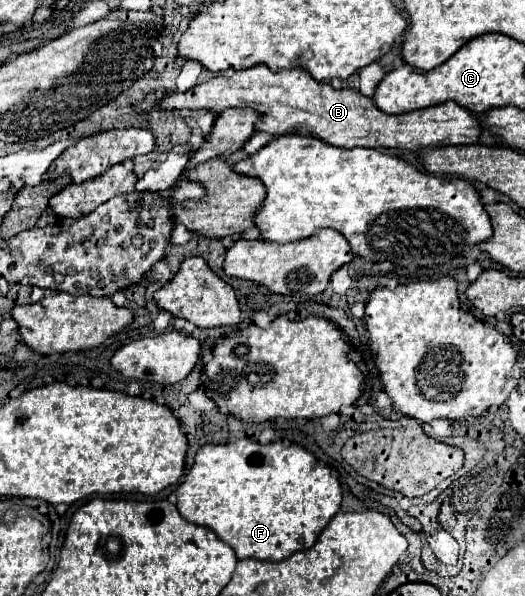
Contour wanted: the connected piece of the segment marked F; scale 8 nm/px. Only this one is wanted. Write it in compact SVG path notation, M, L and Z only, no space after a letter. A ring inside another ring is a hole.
M237 439L225 445L203 445L195 455L195 465L175 493L177 509L187 521L215 531L227 545L231 545L237 559L255 557L263 561L281 561L295 551L313 547L319 533L341 505L339 481L331 475L329 467L319 465L313 453L297 444L259 445L249 439Z

